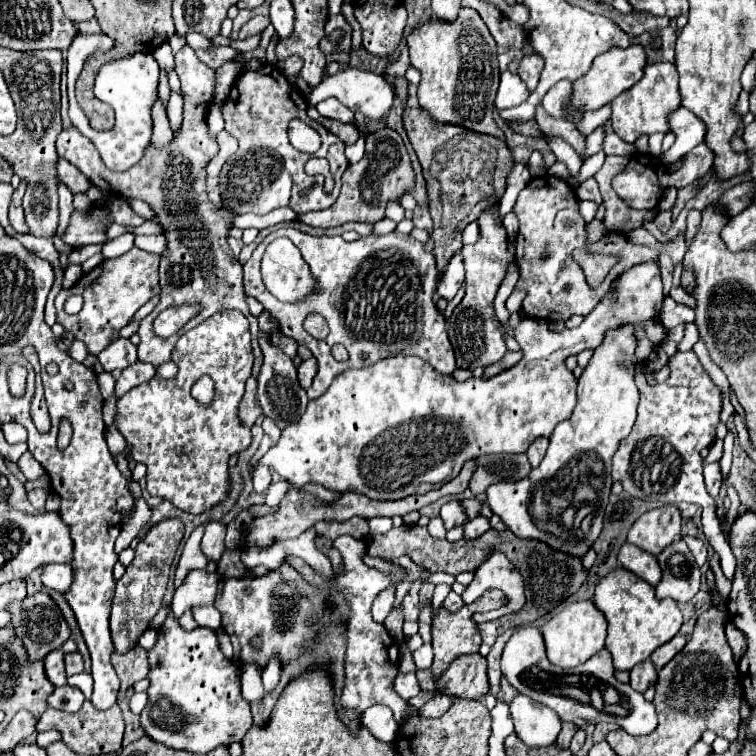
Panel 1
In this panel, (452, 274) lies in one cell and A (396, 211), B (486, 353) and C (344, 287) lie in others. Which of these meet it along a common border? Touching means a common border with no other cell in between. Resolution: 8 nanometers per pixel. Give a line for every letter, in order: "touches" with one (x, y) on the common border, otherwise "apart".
A: apart
B: touches (464, 268)
C: touches (436, 287)

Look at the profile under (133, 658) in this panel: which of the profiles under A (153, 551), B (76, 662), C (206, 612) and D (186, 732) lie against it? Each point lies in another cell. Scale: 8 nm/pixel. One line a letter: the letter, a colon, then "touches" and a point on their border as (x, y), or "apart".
A: touches (127, 650)
B: apart
C: apart
D: touches (148, 663)

